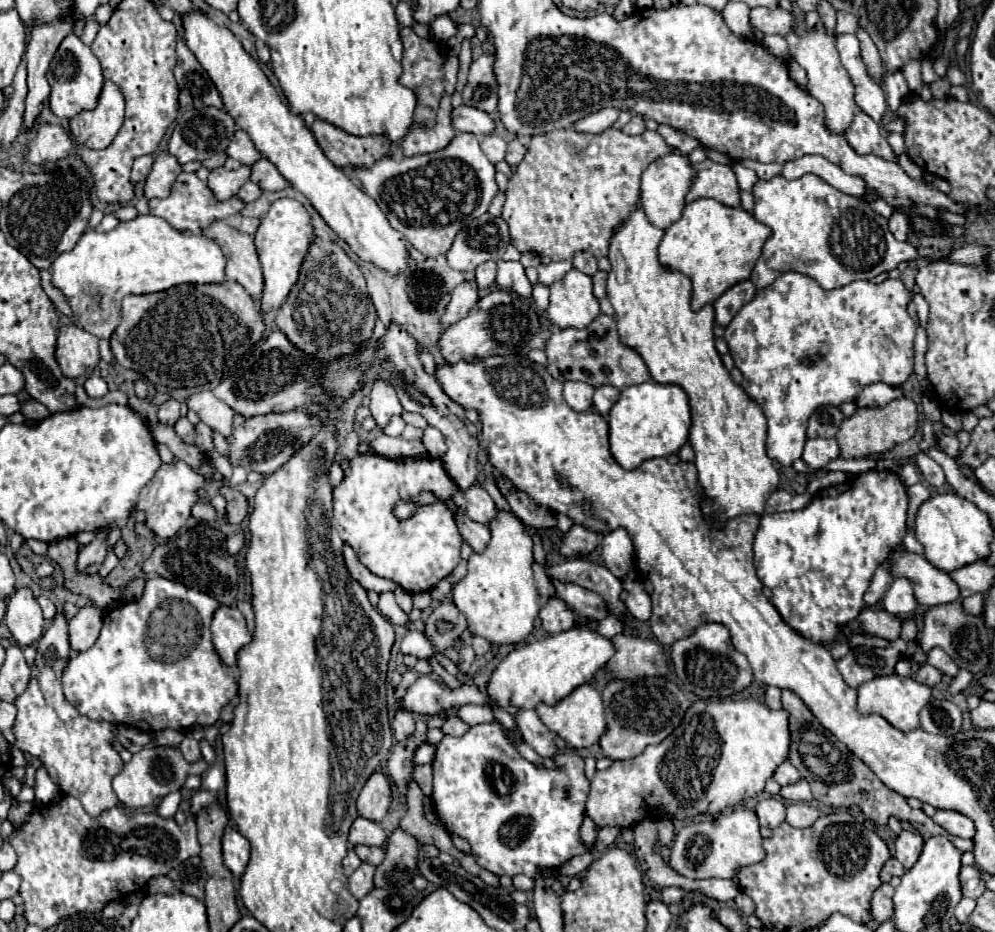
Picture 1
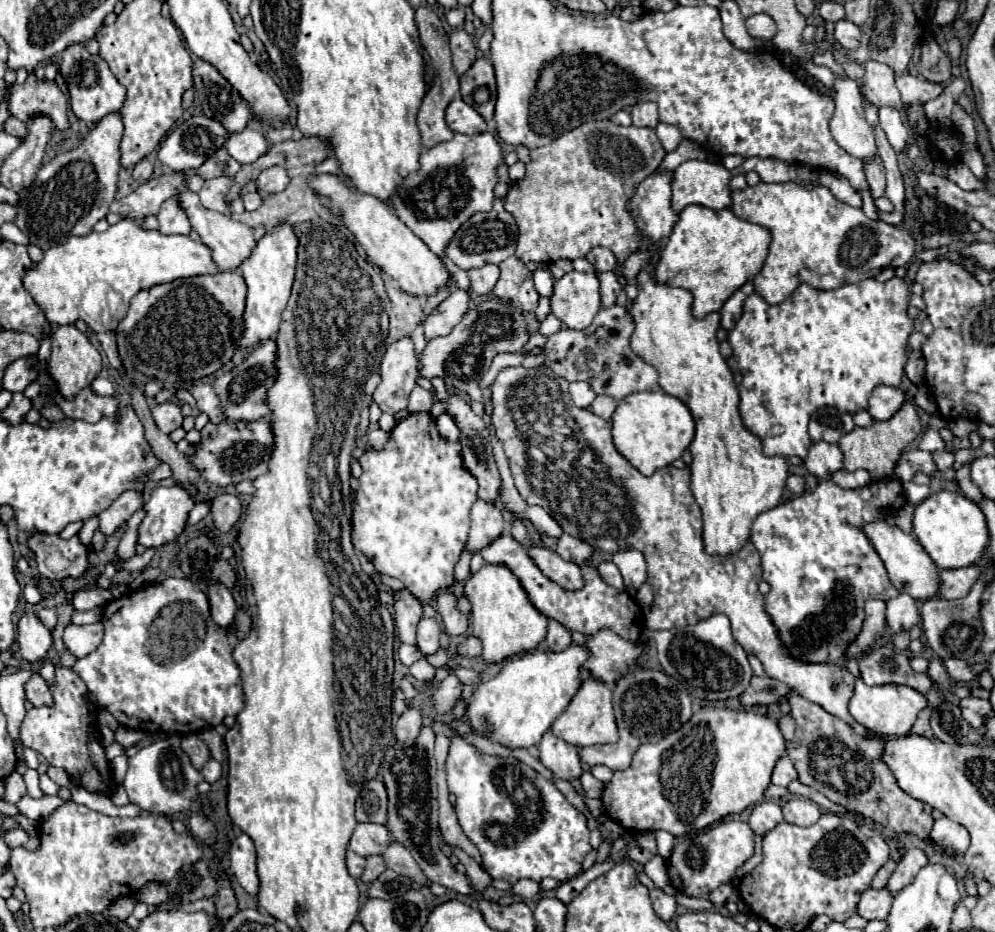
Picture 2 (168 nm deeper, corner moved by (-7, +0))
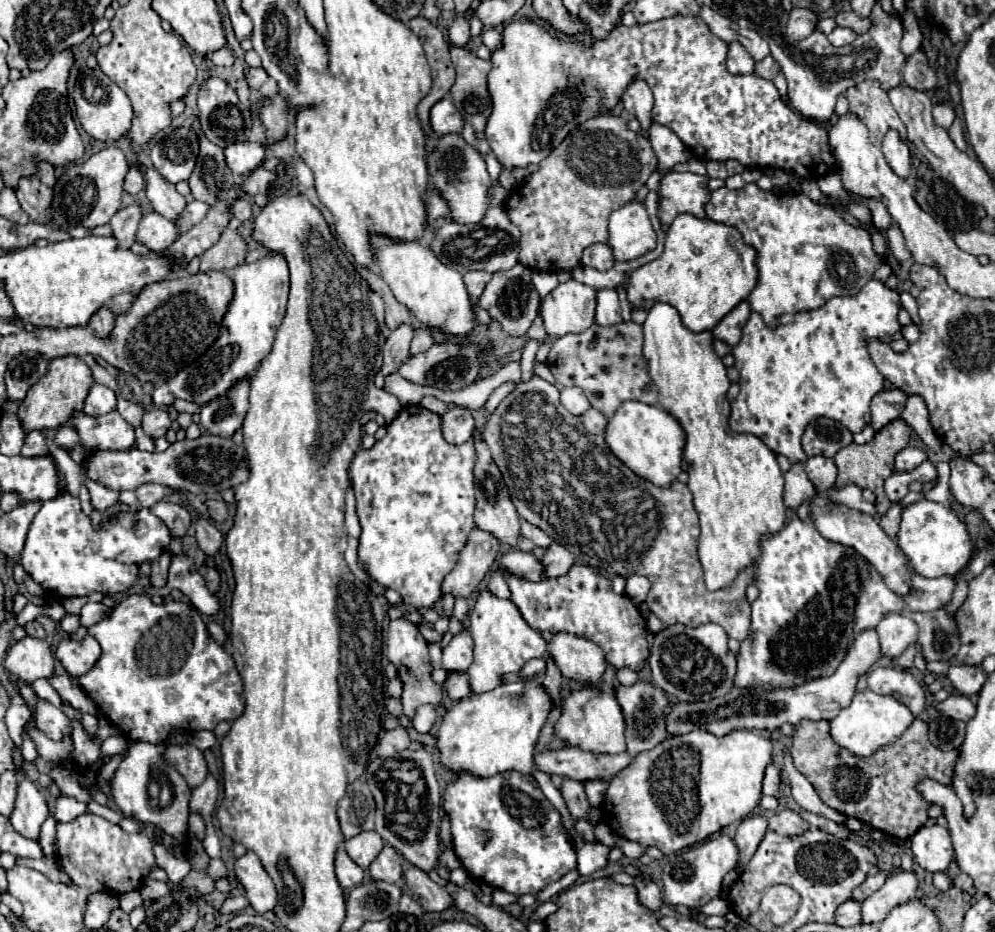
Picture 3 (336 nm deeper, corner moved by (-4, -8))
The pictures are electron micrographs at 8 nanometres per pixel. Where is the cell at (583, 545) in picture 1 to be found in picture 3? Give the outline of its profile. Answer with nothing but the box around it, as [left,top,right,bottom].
[541,542,575,578]

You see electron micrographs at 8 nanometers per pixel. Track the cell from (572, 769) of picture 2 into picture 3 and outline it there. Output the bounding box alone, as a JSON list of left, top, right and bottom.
[561,778,589,820]

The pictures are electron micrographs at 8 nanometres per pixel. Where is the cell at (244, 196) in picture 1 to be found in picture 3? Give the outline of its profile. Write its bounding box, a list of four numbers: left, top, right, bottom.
[233,200,251,222]

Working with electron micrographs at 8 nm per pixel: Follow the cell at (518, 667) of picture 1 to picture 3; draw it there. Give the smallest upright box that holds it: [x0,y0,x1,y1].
[437,680,551,778]

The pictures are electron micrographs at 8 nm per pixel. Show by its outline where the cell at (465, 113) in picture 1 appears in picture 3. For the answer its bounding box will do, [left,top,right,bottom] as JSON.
[429,98,463,136]

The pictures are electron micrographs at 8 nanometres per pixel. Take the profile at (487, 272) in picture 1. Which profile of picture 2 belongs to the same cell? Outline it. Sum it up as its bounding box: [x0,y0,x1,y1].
[468,264,500,294]

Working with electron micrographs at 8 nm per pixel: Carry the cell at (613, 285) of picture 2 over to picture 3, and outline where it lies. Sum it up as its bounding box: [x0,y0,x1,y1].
[595,288,623,326]

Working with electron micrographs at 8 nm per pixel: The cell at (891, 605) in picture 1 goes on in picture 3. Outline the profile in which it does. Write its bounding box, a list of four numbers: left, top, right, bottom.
[875,614,917,658]

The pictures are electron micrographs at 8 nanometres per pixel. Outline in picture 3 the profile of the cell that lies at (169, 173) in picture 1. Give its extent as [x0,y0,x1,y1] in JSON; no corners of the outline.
[109,204,141,250]

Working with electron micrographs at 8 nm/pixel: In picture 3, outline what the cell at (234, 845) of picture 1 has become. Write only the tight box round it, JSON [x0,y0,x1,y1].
[235,852,277,914]

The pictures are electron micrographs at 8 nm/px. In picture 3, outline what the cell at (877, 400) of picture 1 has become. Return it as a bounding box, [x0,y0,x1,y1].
[871,390,907,430]

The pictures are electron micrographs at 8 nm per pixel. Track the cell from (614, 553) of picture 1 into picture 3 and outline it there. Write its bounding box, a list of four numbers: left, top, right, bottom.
[625,574,651,606]

